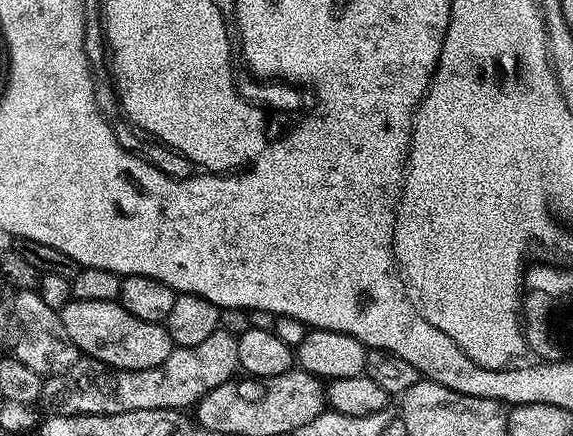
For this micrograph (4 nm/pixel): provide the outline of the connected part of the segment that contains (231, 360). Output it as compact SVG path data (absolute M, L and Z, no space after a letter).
M224 330L212 333L205 341L195 347L175 347L174 351L164 361L164 365L156 365L152 369L125 371L109 367L98 359L79 357L68 369L59 375L51 375L42 383L41 406L47 407L50 415L111 415L112 413L132 413L136 409L172 409L182 411L193 408L212 389L230 382L239 374L238 341L236 336Z

